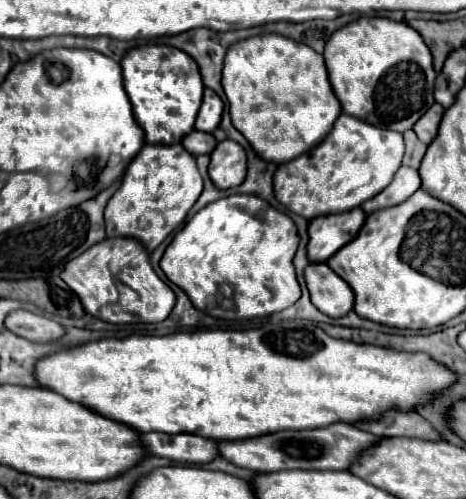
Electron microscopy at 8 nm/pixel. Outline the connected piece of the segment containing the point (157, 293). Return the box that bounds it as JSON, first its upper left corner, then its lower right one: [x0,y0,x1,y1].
[61,237,175,323]

